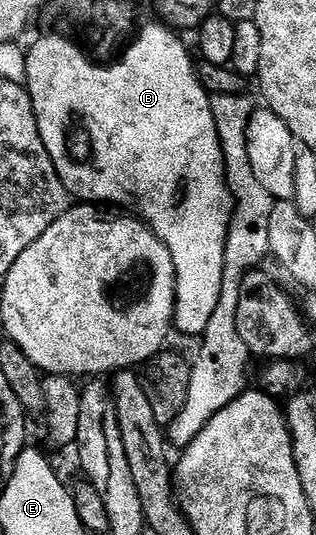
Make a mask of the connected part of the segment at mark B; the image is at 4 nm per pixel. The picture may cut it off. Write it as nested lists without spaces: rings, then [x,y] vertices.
[[[162,22],[154,23],[140,27],[139,37],[137,32],[126,45],[127,53],[119,64],[108,68],[94,64],[73,41],[63,36],[43,36],[27,52],[25,87],[31,95],[41,142],[45,142],[49,158],[55,167],[70,166],[71,180],[69,176],[66,191],[70,195],[72,192],[79,202],[94,202],[99,206],[120,204],[123,207],[120,209],[148,224],[157,238],[165,242],[175,267],[174,331],[199,338],[205,326],[209,326],[212,305],[203,304],[199,296],[191,296],[191,268],[207,264],[212,277],[223,275],[223,251],[233,205],[227,191],[227,170],[223,166],[211,96],[198,78],[196,61],[191,61],[186,46],[172,29]]]

